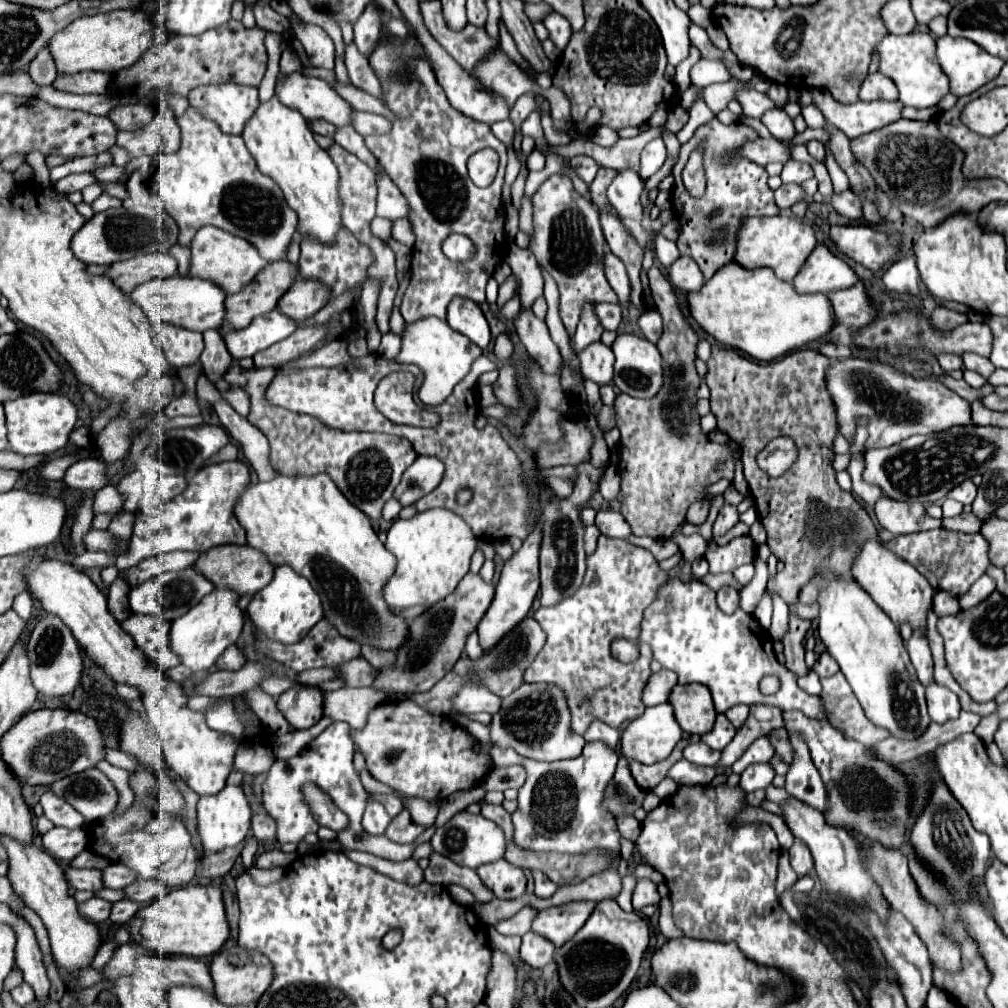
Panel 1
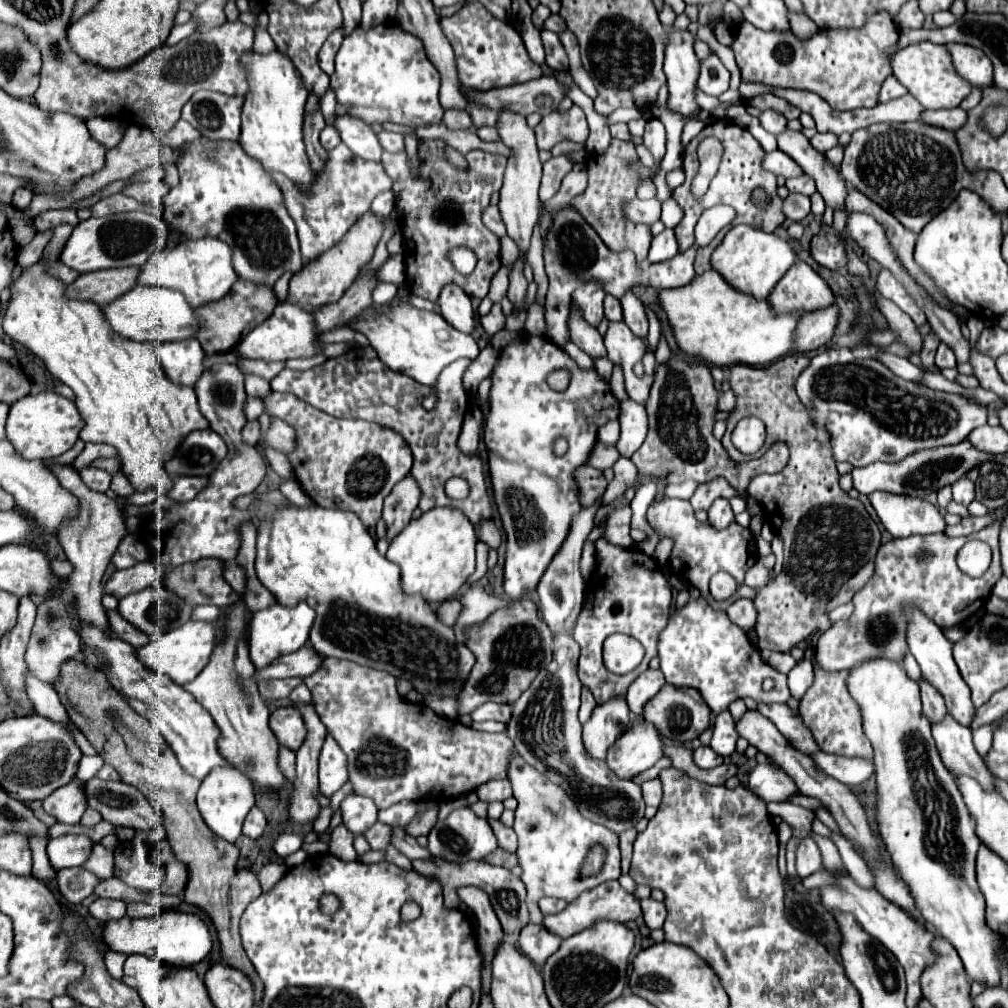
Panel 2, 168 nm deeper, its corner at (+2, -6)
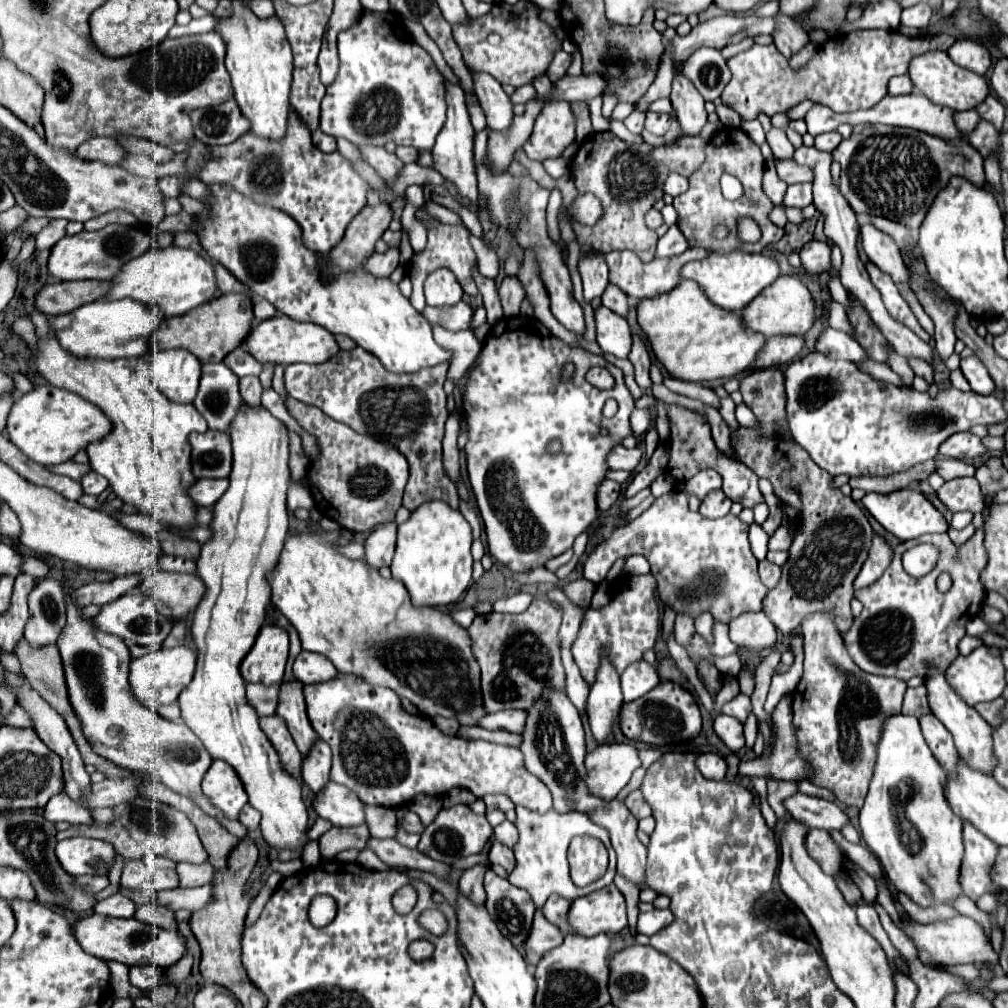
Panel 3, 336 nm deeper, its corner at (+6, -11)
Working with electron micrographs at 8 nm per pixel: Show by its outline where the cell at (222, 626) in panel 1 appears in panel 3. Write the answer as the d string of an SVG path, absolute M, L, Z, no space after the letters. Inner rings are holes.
M161 647L145 657L131 659L131 669L129 669L129 685L133 697L145 705L145 707L159 707L159 705L169 705L177 701L179 693L187 687L195 671L195 651L189 647Z

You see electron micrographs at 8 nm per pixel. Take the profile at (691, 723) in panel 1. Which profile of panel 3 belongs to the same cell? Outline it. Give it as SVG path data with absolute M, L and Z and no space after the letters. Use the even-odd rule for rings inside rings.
M665 681L651 689L647 695L623 703L619 709L619 727L623 735L631 741L641 741L647 745L679 745L687 739L693 739L701 731L701 713L693 695L679 683Z

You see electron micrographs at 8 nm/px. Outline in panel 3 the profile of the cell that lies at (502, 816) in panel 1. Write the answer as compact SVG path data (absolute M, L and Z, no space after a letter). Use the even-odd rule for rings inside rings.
M497 841L491 845L491 851L489 851L489 859L493 865L501 865L507 873L513 871L515 867L515 857L513 857L513 851L505 845L499 845Z

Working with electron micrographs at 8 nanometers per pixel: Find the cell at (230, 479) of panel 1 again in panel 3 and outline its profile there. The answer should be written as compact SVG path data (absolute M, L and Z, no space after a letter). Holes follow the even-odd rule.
M205 363L193 405L205 417L209 429L229 433L229 423L241 405L239 377L223 363Z

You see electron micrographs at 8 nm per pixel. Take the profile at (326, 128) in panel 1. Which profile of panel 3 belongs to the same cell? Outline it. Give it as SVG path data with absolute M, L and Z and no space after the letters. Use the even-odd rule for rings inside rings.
M319 129L313 133L313 143L315 143L315 147L321 149L323 153L333 153L333 151L337 151L335 139L333 139L331 135L325 135L325 133L319 131Z

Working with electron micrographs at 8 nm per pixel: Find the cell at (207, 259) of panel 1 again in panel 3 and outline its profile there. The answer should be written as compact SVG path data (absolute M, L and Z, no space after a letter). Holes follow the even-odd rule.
M171 245L167 249L151 247L139 259L131 259L131 263L125 263L121 271L111 279L111 287L105 293L105 299L111 301L129 297L133 301L147 305L149 309L161 309L167 317L175 317L207 303L215 293L217 281L211 263L205 261L193 249L181 249L177 245Z

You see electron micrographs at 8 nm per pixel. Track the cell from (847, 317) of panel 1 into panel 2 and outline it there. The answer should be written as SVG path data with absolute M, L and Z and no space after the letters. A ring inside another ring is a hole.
M837 304L803 314L799 322L799 338L795 350L803 354L811 354L813 350L823 348L833 338L837 322L839 322Z

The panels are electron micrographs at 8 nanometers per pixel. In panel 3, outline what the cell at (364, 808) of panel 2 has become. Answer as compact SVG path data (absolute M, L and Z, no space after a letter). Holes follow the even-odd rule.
M329 781L313 799L313 809L319 817L337 827L353 827L365 823L365 811L359 797L347 787Z

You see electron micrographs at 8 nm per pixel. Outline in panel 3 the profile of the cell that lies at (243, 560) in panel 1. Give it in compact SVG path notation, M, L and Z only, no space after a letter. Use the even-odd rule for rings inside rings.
M153 571L139 583L137 591L151 597L163 617L181 619L195 611L203 597L205 583L189 573Z

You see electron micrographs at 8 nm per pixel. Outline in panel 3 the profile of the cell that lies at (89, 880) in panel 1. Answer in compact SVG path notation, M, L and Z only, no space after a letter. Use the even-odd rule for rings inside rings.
M201 885L195 889L183 889L177 887L175 891L161 891L157 893L157 901L173 911L189 909L189 911L201 911L211 905L213 901L213 885Z

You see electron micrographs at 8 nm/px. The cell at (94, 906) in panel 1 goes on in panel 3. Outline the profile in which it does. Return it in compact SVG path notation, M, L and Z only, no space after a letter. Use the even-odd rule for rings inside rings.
M115 893L103 901L99 901L93 909L94 913L101 913L107 917L131 918L135 915L137 905L123 893Z

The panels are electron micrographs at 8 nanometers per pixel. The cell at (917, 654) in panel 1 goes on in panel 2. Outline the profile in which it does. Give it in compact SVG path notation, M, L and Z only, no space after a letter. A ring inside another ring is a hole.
M925 678L919 680L919 688L921 688L921 702L923 702L923 712L929 718L929 722L937 722L939 718L943 718L945 710L945 702L943 696L939 694L939 690L935 690L935 686L931 686Z

